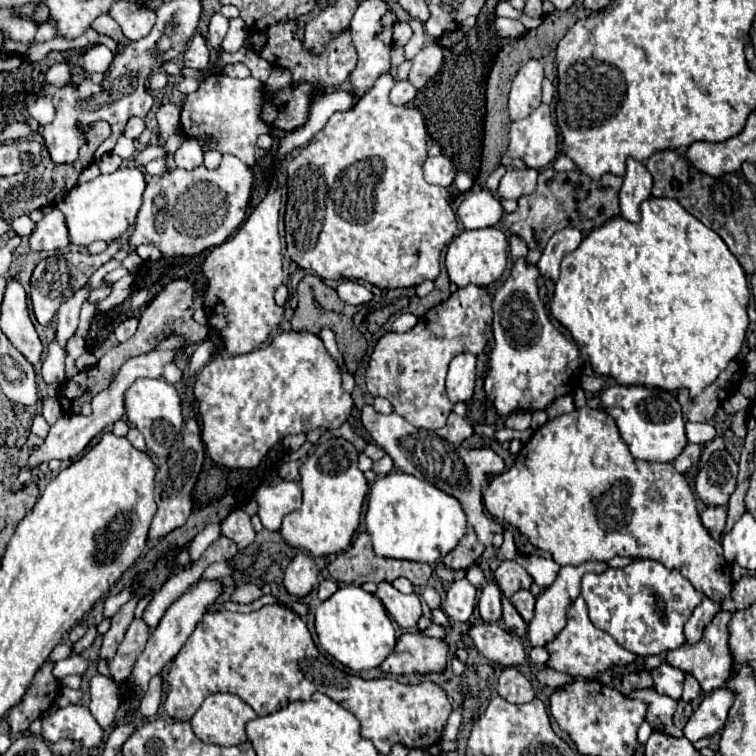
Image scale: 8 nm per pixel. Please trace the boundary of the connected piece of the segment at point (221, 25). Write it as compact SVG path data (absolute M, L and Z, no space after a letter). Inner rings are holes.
M215 14L215 16L209 20L209 36L207 36L207 40L209 40L209 44L211 44L215 50L221 48L221 42L223 42L223 38L225 38L225 34L227 34L227 28L229 28L229 20L223 18L221 14Z

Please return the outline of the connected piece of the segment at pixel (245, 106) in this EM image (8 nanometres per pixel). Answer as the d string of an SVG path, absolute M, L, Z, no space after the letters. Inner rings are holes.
M213 74L197 92L187 94L181 106L181 130L189 138L199 138L207 148L217 148L223 154L233 154L247 166L255 164L255 142L259 134L269 132L269 124L261 118L263 82L249 76L245 80ZM215 140L215 142L211 142Z

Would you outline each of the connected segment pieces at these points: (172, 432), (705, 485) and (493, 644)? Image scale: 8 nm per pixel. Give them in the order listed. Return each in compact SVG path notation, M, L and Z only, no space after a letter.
M139 378L125 394L125 412L127 422L145 436L147 450L155 452L157 456L167 456L183 426L181 398L173 384L169 384L165 378Z
M729 450L713 452L711 458L697 474L695 492L711 506L723 506L729 502L731 492L737 486L737 462Z
M475 624L469 628L469 636L479 654L483 654L493 664L515 668L525 662L525 648L521 640L513 638L497 624Z

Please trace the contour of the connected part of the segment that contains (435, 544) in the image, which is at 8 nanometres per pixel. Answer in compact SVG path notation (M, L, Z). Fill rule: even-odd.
M389 472L387 476L379 476L375 480L367 500L365 522L367 522L367 532L373 540L373 550L377 556L415 560L431 566L437 564L441 558L445 558L445 554L449 554L459 544L459 540L465 536L465 524L467 524L465 512L457 502L457 498L453 498L451 494L445 494L431 482L419 480L405 472Z

